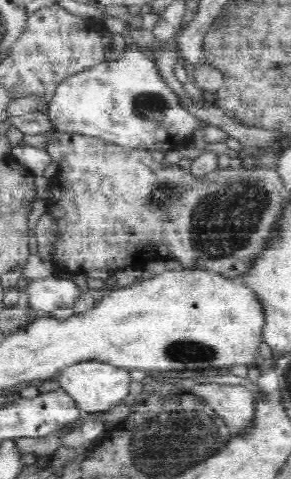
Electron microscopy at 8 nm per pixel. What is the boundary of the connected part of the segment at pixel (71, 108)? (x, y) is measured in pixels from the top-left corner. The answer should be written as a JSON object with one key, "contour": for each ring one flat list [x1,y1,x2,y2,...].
{"contour":[[132,44,128,45,119,60,109,60,103,65,85,70,84,72,75,74,72,77,65,78,65,80,61,82,59,86,57,86,55,96,53,96,52,106,49,108,49,113,47,115,48,120,52,123,53,128,59,130,60,132,98,136,104,138,107,142,113,142,124,147,140,149,151,149,151,146,153,146,155,142,169,142,172,147,177,149,180,147,185,147,187,145,187,141,190,141,191,137,195,133,196,124,200,121,194,114,190,113,187,109,179,105,177,96,159,75,159,71,157,70,157,66,155,66,151,54,141,52,139,47]]}

